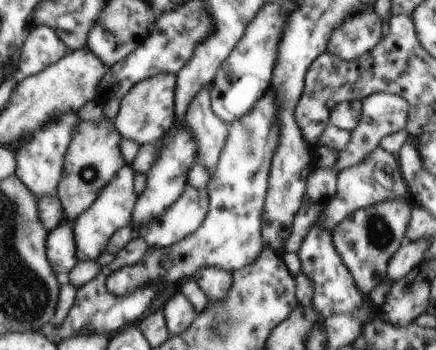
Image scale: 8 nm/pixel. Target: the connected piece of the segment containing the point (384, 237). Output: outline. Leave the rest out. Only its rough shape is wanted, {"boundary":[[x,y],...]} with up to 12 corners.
{"boundary":[[404,198],[361,208],[331,232],[368,296],[406,240]]}

